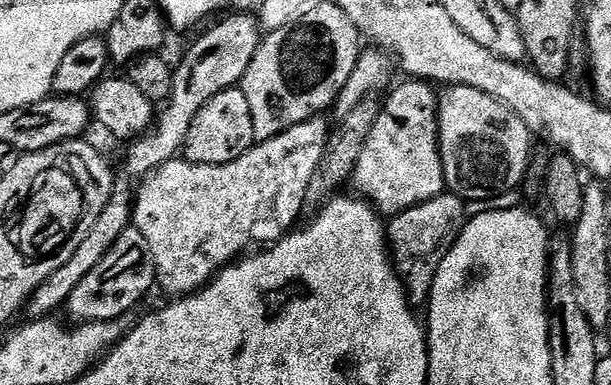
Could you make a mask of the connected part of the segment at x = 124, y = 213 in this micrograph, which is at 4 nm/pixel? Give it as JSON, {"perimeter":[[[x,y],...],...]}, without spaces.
{"perimeter":[[[122,187],[115,188],[113,197],[106,204],[106,209],[100,211],[100,219],[96,219],[96,227],[92,227],[92,231],[88,231],[88,239],[84,239],[84,243],[80,243],[76,255],[72,255],[72,259],[68,259],[68,263],[64,263],[64,267],[60,267],[60,271],[52,271],[48,280],[31,295],[28,302],[28,313],[31,313],[29,316],[34,319],[46,319],[55,314],[52,312],[61,305],[63,308],[69,302],[72,291],[76,291],[76,287],[80,287],[80,282],[92,272],[92,267],[96,267],[96,263],[100,263],[100,259],[104,259],[104,255],[108,255],[108,251],[112,251],[116,239],[120,239],[120,235],[124,235],[124,231],[131,228],[133,216],[131,190],[128,191]]]}

